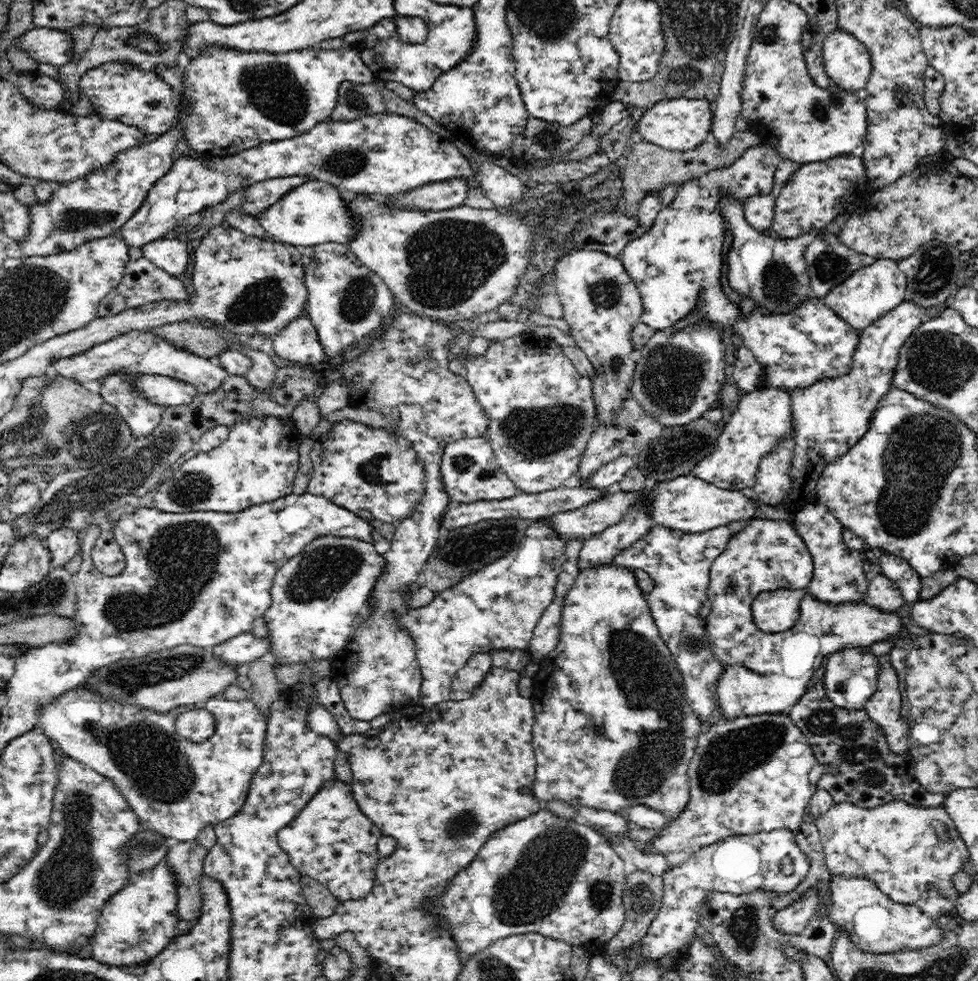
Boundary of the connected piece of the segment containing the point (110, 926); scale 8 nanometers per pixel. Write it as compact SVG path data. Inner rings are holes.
M164 858L152 871L136 878L115 895L102 908L95 932L91 956L106 964L140 964L160 954L176 938L181 921L178 913L179 888L183 882L175 866Z

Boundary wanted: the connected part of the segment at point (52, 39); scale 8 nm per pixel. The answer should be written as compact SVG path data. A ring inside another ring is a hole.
M34 26L15 39L15 43L36 63L58 67L71 64L76 52L76 42L64 28Z

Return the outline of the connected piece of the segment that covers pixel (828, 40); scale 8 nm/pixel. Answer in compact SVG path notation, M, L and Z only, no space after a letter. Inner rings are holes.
M843 26L832 28L823 40L827 73L844 88L864 91L873 64L867 44Z

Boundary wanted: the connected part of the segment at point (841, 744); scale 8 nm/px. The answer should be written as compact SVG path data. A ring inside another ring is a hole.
M825 672L823 676L818 676L814 680L814 686L807 687L806 692L796 704L793 704L788 714L808 737L816 758L824 765L824 774L819 780L819 788L825 788L831 792L833 802L848 800L862 808L878 808L883 804L904 801L912 806L928 808L940 807L945 801L948 792L930 791L918 780L915 758L910 749L895 752L894 748L891 748L890 740L887 739L886 728L874 720L867 713L866 708L840 708L832 702L827 693Z

